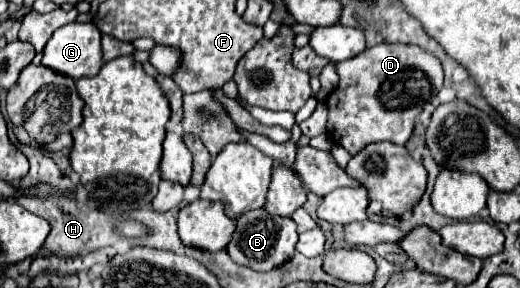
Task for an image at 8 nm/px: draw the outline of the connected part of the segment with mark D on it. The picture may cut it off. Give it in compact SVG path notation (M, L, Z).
M378 44L366 48L358 58L338 62L336 72L340 82L326 100L326 132L352 156L372 142L390 140L394 144L406 144L412 136L416 116L440 92L444 82L438 58L410 44Z

